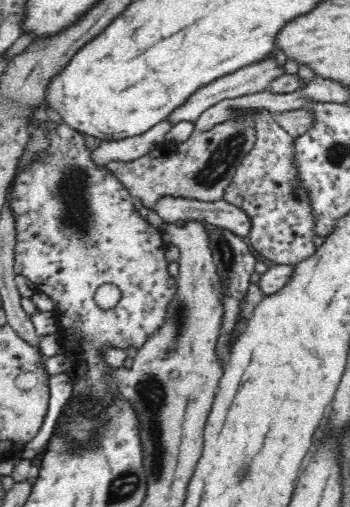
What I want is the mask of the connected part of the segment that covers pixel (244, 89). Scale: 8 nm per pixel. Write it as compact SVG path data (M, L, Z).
M267 57L260 62L255 62L254 64L242 67L235 71L235 73L224 75L223 77L208 83L206 86L200 87L193 95L190 95L187 98L185 103L182 103L170 113L168 120L175 124L179 123L179 121L197 121L197 118L212 105L215 105L224 99L263 91L268 87L269 83L271 83L271 79L275 79L275 77L279 77L279 75L283 74L283 67L279 67L275 62L274 57Z

